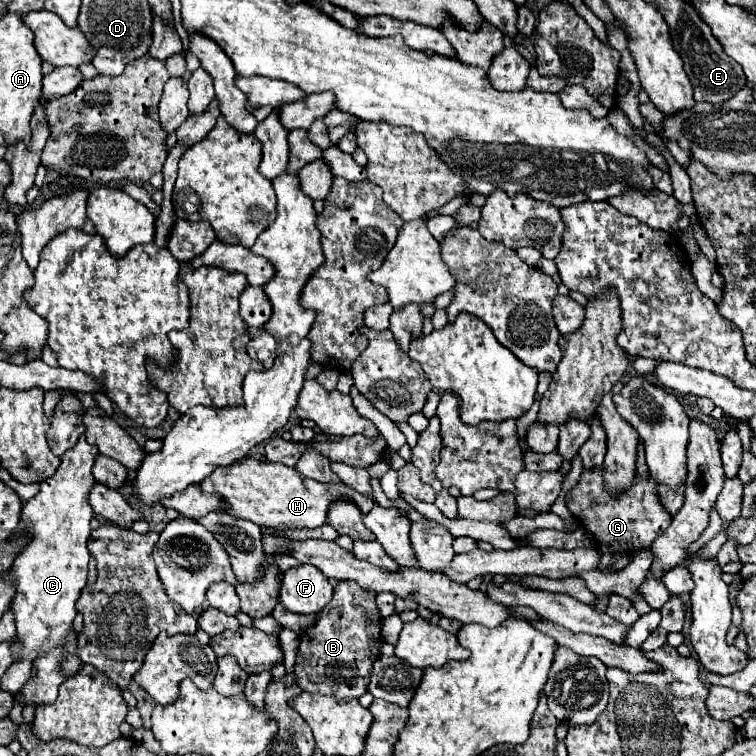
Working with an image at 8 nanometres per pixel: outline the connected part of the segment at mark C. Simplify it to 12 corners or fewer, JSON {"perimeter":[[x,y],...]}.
{"perimeter":[[83,434],[25,502],[31,542],[1,576],[19,660],[65,646],[77,674],[75,602],[87,584]]}

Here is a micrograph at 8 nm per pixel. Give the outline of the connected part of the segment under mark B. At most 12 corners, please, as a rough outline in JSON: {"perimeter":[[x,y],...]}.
{"perimeter":[[351,580],[301,634],[305,692],[367,692],[381,648],[375,592]]}

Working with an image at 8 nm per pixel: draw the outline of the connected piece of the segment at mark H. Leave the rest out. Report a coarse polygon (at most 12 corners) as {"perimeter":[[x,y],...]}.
{"perimeter":[[253,458],[217,468],[201,490],[275,530],[323,526],[331,500],[375,506]]}

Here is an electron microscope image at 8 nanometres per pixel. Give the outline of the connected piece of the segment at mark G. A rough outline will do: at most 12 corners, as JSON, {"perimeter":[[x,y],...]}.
{"perimeter":[[585,468],[565,494],[603,552],[649,548],[671,524],[657,482],[637,474],[623,496]]}

